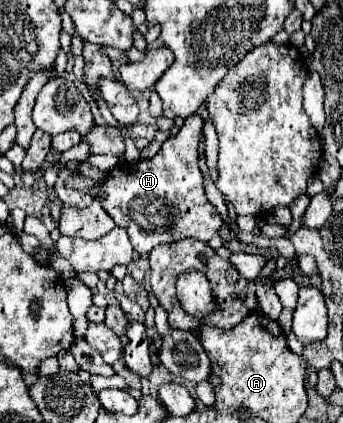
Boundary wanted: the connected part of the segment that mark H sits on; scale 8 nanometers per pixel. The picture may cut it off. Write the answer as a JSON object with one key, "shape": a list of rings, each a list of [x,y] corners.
{"shape":[[[192,114],[186,118],[180,132],[172,138],[168,138],[158,154],[152,160],[138,160],[138,162],[122,162],[114,166],[110,172],[106,172],[106,178],[96,192],[96,198],[100,200],[102,208],[110,214],[110,218],[124,230],[128,230],[128,236],[132,240],[132,246],[138,254],[148,254],[152,248],[160,244],[170,244],[182,238],[198,238],[202,242],[208,242],[222,226],[222,218],[216,212],[216,208],[208,202],[204,194],[202,184],[202,172],[198,168],[198,136],[202,132],[202,118]]]}

